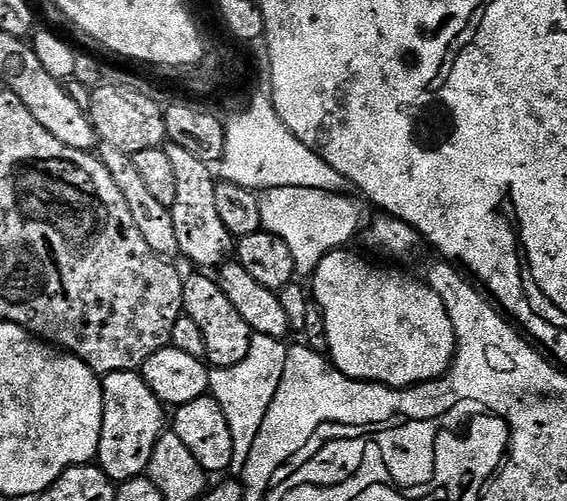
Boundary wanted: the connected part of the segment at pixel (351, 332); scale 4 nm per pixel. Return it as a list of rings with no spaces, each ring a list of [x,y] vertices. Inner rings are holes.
[[[341,248],[331,250],[327,256],[316,265],[316,273],[311,275],[310,294],[315,305],[325,318],[326,336],[328,337],[328,351],[330,361],[337,370],[346,375],[347,378],[358,378],[361,382],[375,382],[381,386],[393,388],[407,388],[418,386],[422,382],[434,382],[444,377],[448,373],[448,368],[452,364],[452,359],[456,357],[456,329],[450,320],[450,312],[446,312],[446,304],[442,304],[442,296],[434,292],[434,288],[428,285],[427,281],[411,278],[408,274],[403,274],[400,270],[376,270],[372,262],[367,262],[360,254],[355,254],[352,248]]]

